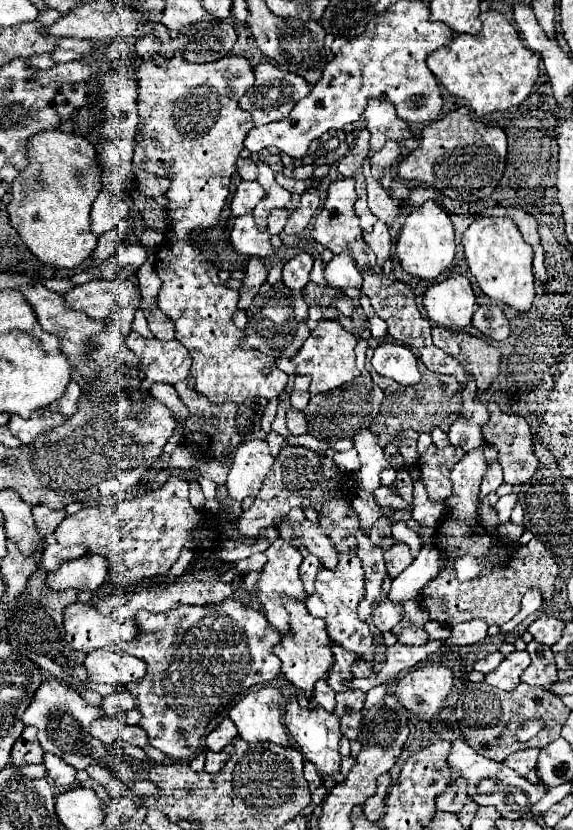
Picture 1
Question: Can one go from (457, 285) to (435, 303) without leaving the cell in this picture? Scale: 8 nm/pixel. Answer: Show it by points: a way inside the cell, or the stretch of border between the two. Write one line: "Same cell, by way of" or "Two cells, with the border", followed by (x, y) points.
Same cell, by way of (442, 295)

